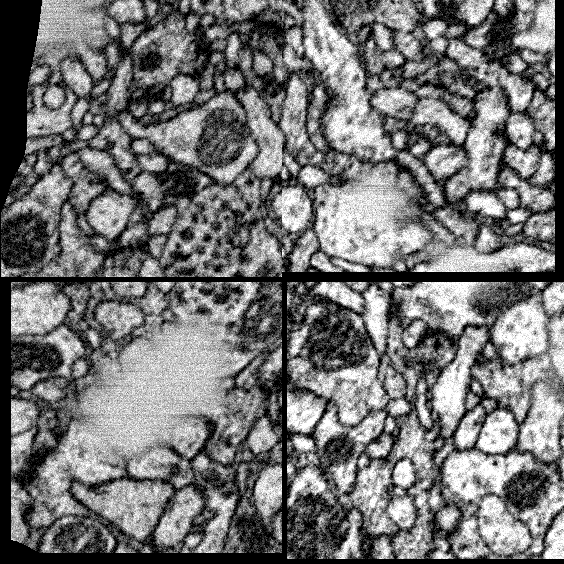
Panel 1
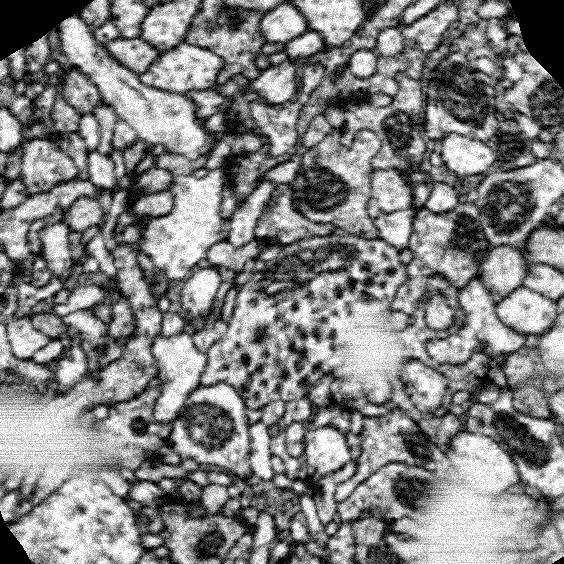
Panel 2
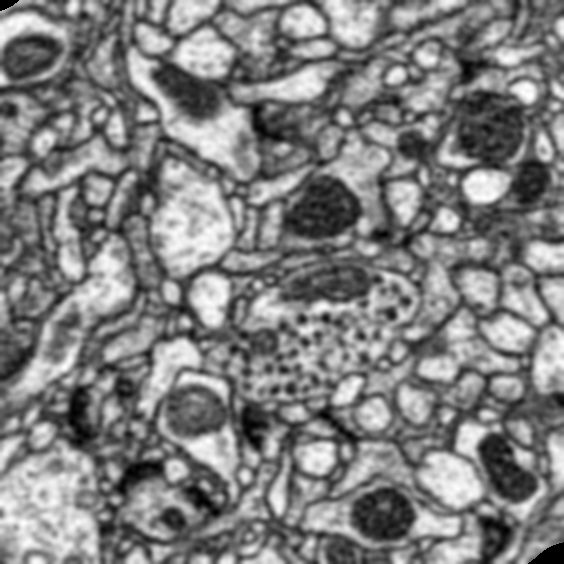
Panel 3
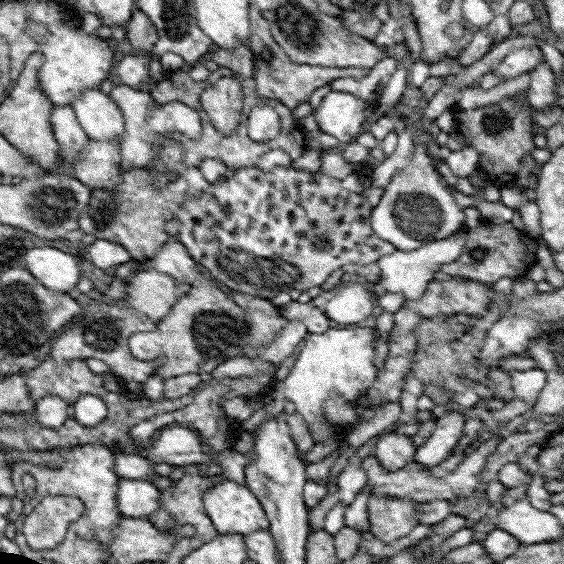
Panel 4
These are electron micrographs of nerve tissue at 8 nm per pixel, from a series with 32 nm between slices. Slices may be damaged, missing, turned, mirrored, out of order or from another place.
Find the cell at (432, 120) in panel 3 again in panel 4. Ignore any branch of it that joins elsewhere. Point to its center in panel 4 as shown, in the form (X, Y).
(102, 335)

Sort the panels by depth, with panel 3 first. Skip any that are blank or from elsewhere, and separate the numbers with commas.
3, 1, 4, 2

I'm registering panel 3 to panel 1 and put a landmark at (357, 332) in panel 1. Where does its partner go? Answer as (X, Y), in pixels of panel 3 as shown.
(305, 197)

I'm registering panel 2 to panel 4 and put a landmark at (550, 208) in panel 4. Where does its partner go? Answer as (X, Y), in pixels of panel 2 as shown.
(107, 500)

